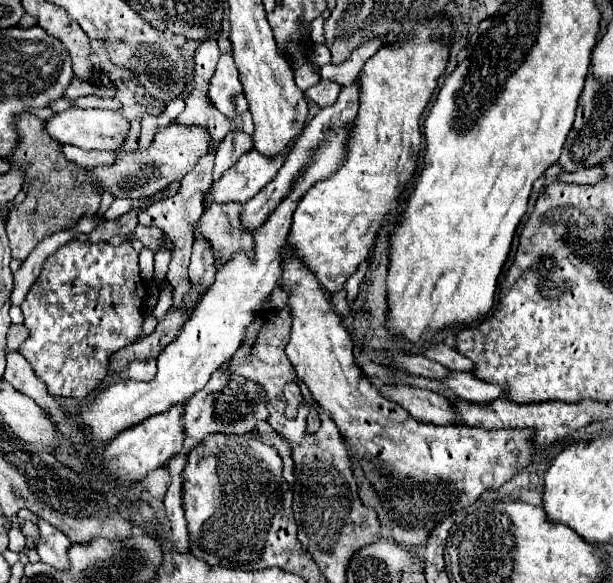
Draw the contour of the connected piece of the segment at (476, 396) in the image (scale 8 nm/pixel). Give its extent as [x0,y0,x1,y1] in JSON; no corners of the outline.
[442,372,506,404]

